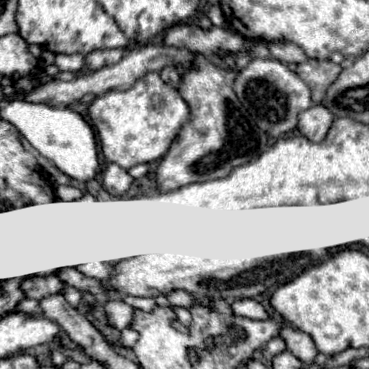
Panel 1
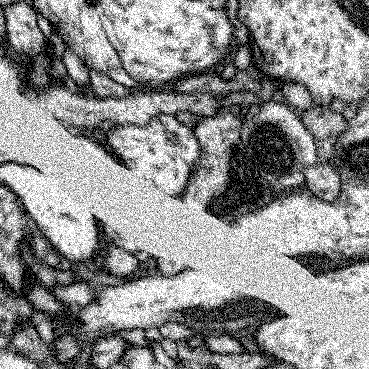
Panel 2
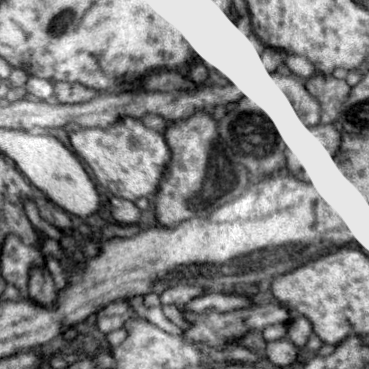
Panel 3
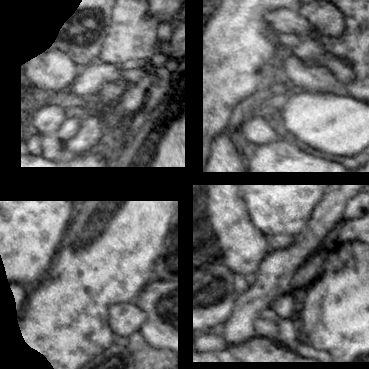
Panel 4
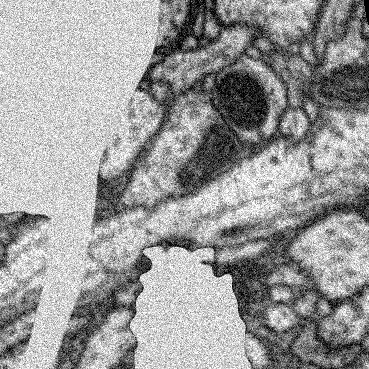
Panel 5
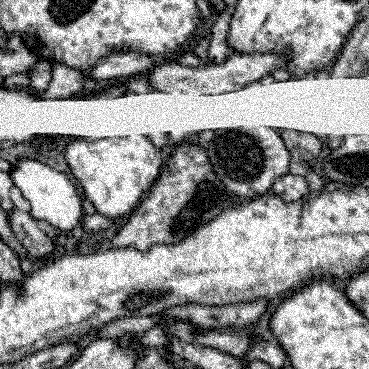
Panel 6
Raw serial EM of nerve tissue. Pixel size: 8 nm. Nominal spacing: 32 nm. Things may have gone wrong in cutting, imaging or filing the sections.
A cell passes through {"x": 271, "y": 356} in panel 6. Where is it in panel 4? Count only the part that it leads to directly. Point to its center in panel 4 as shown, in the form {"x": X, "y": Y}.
{"x": 88, "y": 135}

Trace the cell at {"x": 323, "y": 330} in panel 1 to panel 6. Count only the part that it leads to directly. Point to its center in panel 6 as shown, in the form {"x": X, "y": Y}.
{"x": 322, "y": 333}

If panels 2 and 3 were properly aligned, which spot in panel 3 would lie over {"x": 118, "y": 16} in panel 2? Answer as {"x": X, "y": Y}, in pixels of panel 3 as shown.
{"x": 99, "y": 17}

